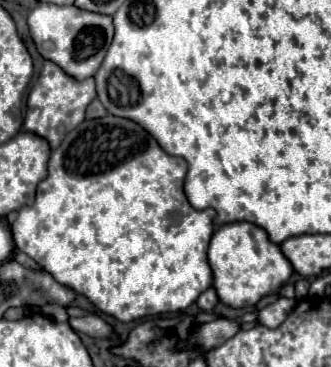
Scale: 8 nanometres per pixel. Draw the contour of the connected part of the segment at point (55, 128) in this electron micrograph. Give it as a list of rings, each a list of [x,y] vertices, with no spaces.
[[[45,61],[37,83],[33,85],[33,89],[27,97],[27,113],[25,113],[23,129],[45,137],[49,141],[51,149],[57,149],[59,143],[63,141],[63,137],[85,119],[85,109],[93,99],[95,99],[93,77],[77,81],[71,75],[67,75],[57,63]]]

